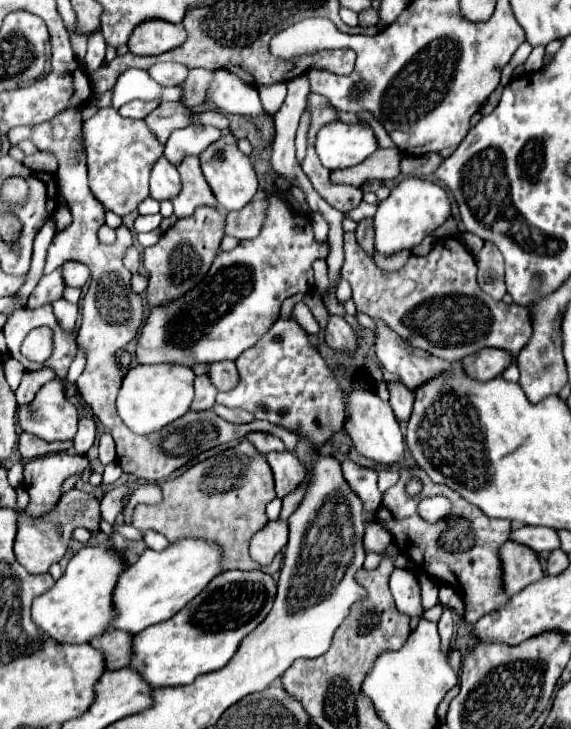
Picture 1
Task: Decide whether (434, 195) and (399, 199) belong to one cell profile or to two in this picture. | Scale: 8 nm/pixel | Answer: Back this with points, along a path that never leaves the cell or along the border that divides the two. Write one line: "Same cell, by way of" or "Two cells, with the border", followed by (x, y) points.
Same cell, by way of (416, 191)

